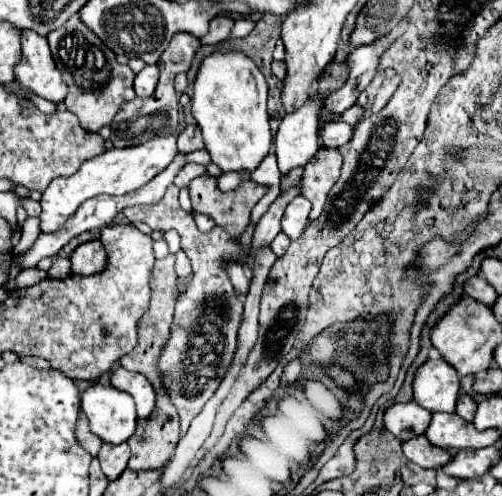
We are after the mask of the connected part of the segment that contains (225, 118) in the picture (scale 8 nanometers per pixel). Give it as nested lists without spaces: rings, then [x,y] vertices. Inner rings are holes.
[[[215,50],[201,60],[191,98],[193,116],[203,130],[205,148],[223,170],[255,170],[271,148],[267,82],[257,64],[241,50]]]

